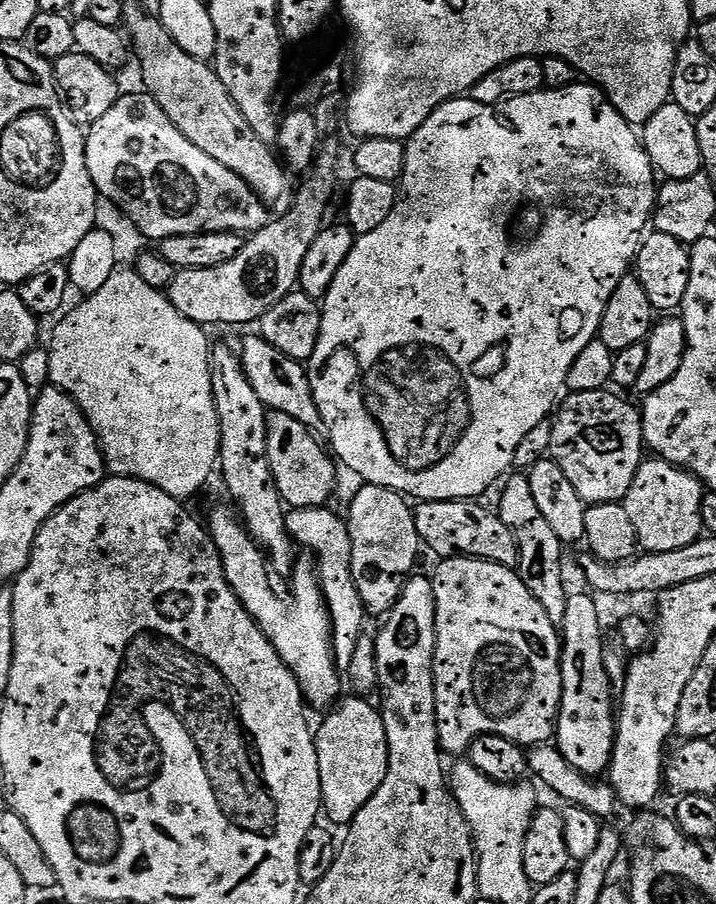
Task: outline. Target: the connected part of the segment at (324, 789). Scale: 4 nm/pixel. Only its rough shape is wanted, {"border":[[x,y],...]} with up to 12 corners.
{"border":[[345,699],[315,729],[327,823],[352,823],[386,778],[379,707]]}

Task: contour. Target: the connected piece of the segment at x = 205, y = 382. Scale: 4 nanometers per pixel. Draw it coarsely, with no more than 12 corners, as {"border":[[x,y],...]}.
{"border":[[134,270],[59,317],[48,376],[107,471],[217,471],[201,325]]}

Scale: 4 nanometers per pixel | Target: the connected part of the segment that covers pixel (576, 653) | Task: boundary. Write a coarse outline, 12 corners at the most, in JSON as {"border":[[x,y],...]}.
{"border":[[569,595],[554,743],[584,776],[612,762],[617,713],[600,608]]}

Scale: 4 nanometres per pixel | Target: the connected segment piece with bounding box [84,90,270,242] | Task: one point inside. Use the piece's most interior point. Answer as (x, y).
(139, 160)

